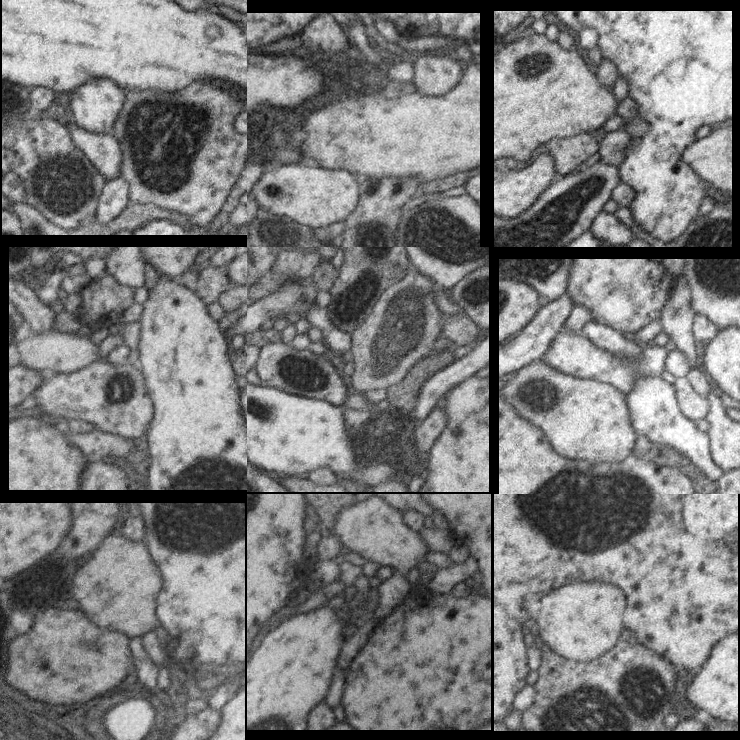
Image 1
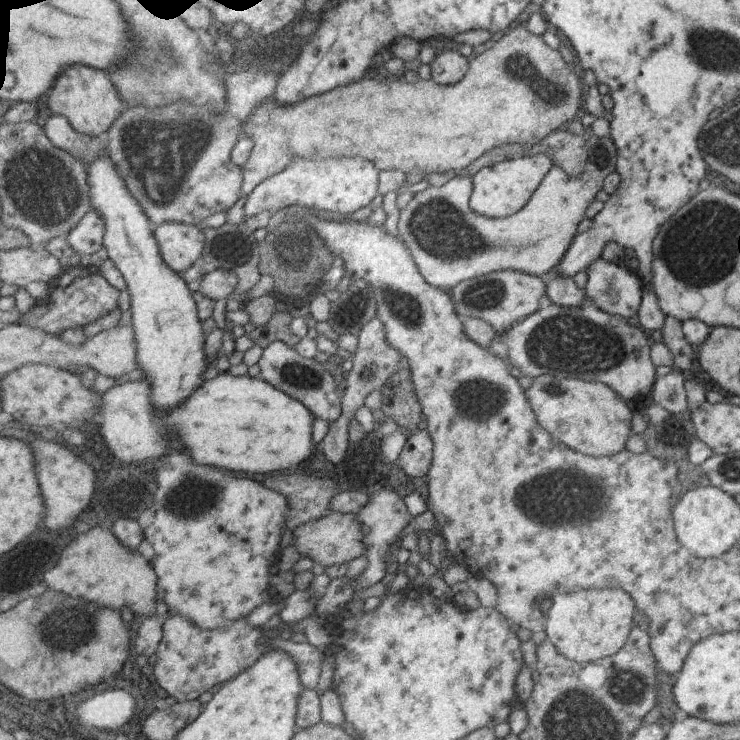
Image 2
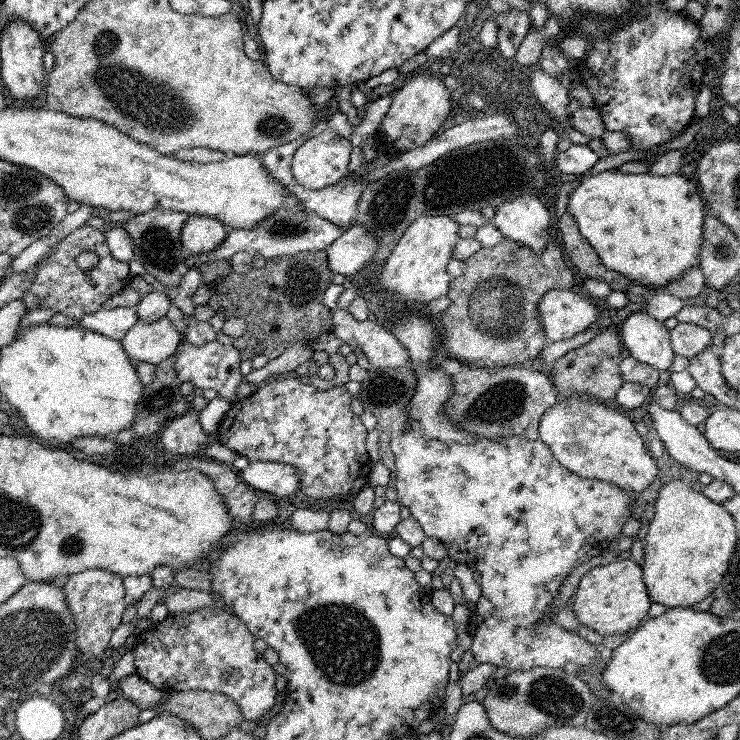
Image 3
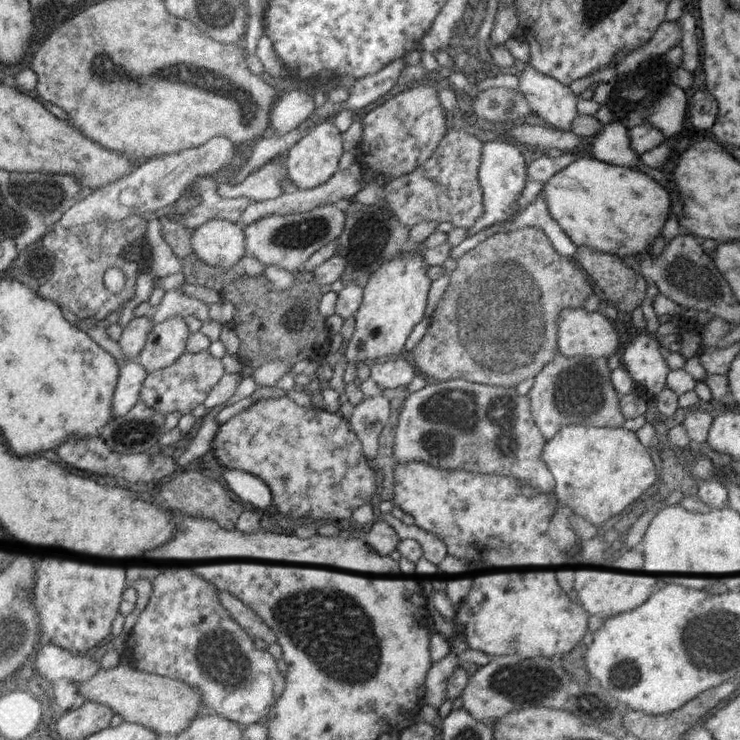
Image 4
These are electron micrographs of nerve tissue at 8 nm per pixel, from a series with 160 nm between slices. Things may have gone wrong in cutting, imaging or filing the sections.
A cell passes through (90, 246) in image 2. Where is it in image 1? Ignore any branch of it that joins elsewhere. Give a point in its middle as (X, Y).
(116, 195)

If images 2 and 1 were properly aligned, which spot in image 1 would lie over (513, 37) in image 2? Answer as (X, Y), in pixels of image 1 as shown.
(504, 47)

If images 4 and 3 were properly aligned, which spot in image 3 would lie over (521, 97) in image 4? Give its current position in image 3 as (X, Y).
(521, 93)

